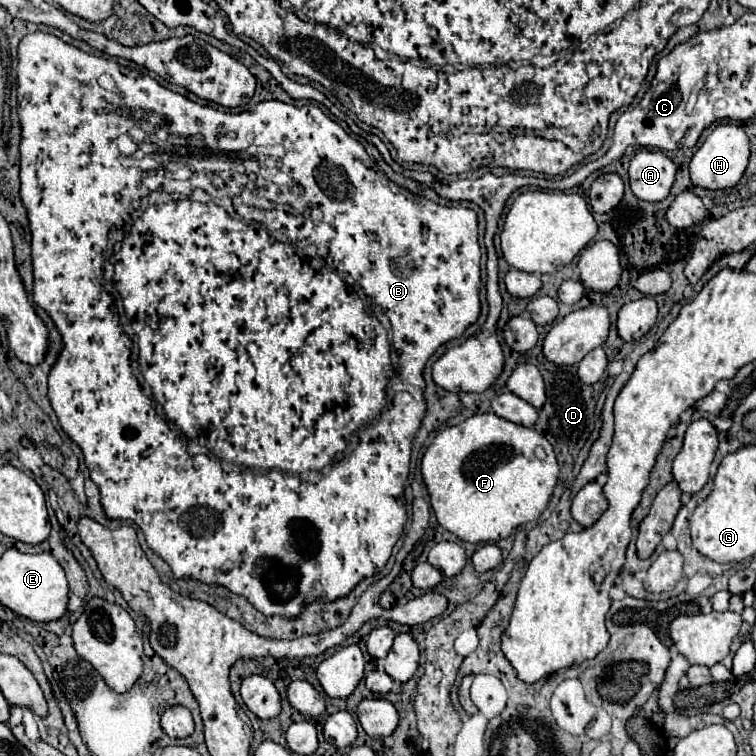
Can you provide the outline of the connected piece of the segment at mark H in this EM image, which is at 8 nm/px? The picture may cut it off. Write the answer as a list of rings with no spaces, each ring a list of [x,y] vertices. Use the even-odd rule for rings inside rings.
[[[720,124],[716,126],[708,138],[704,140],[704,144],[698,148],[698,152],[692,156],[690,162],[690,176],[692,182],[696,186],[708,188],[708,190],[724,190],[724,188],[732,188],[738,184],[738,180],[742,178],[746,166],[748,166],[748,158],[750,158],[750,144],[748,144],[748,136],[740,126],[732,126],[732,124]]]

